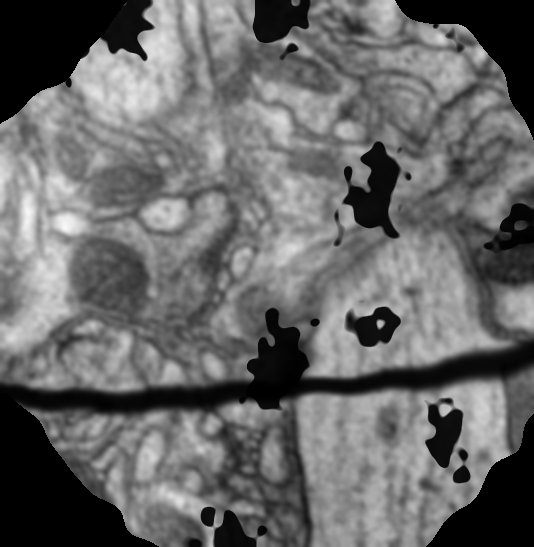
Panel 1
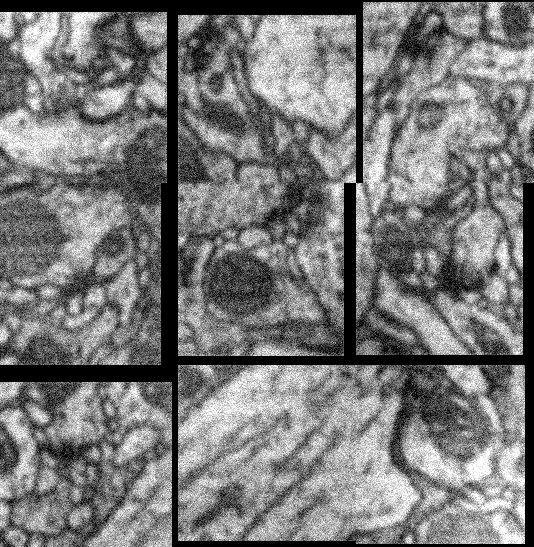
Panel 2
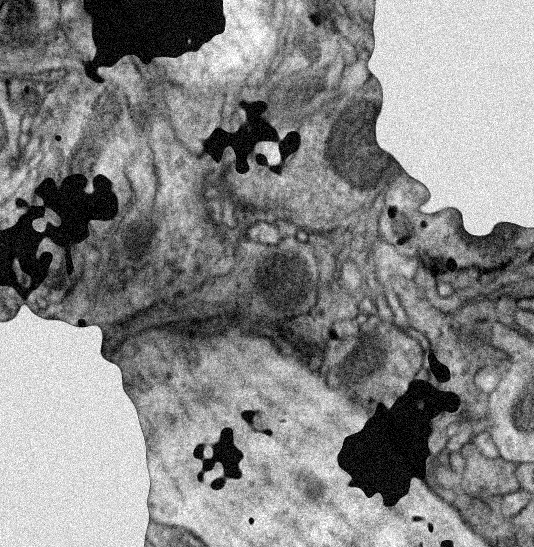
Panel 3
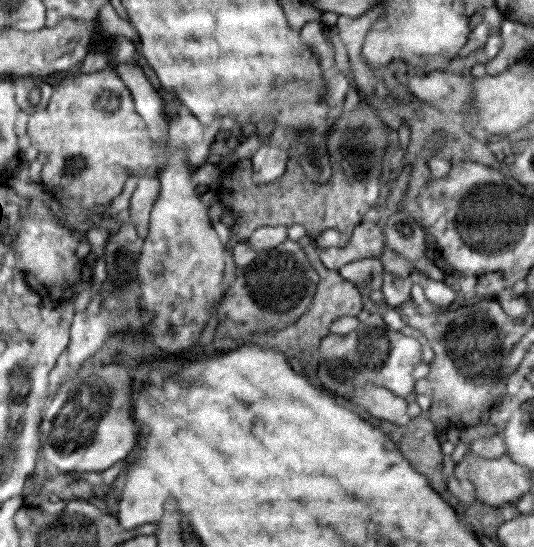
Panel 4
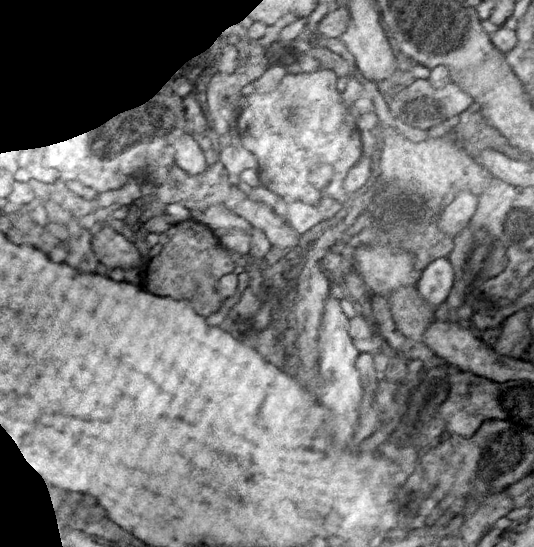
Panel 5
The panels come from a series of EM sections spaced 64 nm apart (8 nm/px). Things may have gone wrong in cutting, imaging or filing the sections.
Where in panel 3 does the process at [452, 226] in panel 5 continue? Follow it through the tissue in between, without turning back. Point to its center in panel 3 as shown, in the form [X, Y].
[352, 79]

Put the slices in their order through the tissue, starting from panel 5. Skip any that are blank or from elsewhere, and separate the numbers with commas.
5, 1, 3, 2, 4

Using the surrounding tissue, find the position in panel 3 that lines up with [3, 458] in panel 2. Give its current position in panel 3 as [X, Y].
[529, 422]

